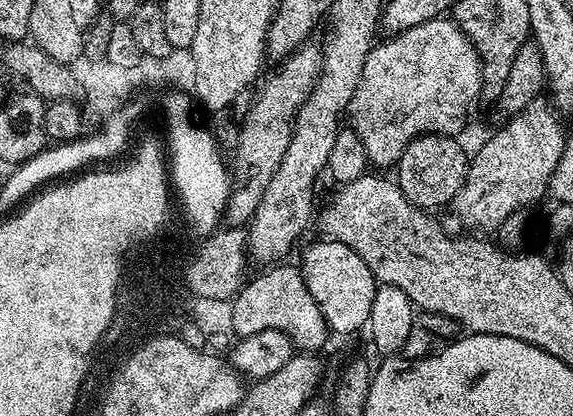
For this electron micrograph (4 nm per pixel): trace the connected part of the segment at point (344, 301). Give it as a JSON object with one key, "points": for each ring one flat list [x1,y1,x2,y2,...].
{"points":[[317,239,314,245,306,247,299,268,307,283,307,291,311,291,311,299,319,303,319,311,323,311,323,319,334,334,357,333,368,326,379,283,371,275,371,267,367,267,347,243]]}

